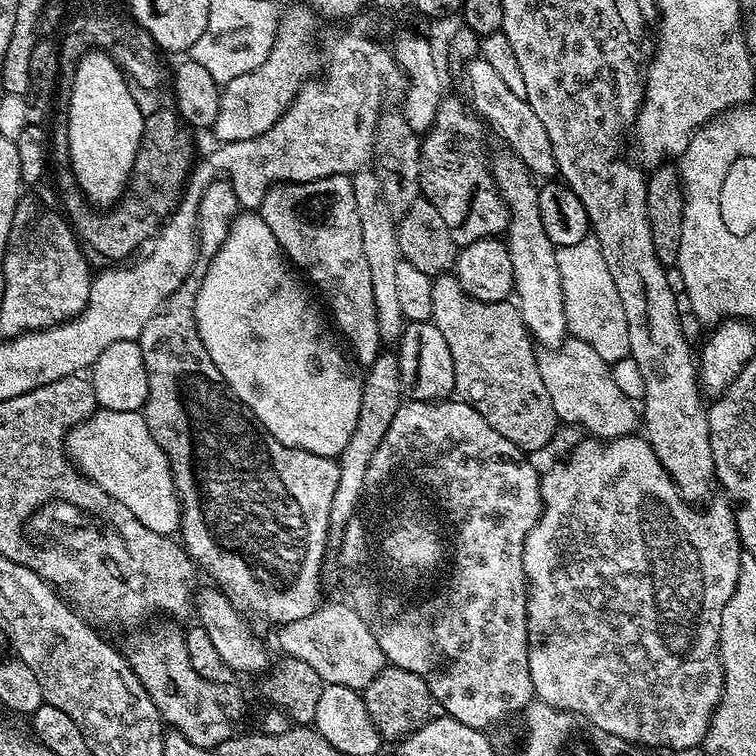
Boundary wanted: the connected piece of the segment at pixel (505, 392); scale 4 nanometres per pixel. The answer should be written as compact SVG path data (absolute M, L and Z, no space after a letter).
M452 274L435 277L432 290L434 310L431 323L442 330L442 338L446 338L446 346L450 346L450 358L454 358L455 395L478 410L478 414L482 414L482 418L502 434L502 438L510 438L521 452L533 454L542 451L556 432L558 417L550 402L550 394L546 394L534 341L520 316L519 307L512 302L482 302L467 296Z

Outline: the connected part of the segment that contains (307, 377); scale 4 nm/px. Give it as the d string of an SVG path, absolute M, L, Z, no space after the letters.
M244 210L233 216L226 240L216 251L216 257L207 261L206 267L196 299L196 325L206 354L214 358L214 366L218 366L228 389L278 442L310 454L339 457L358 422L362 380L359 375L352 376L353 365L333 325L323 311L320 313L312 305L309 289L286 259L284 249L259 211Z

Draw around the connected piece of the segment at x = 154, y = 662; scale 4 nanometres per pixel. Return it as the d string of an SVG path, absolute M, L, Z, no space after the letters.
M164 622L160 624L145 640L132 640L126 647L128 658L128 667L142 682L146 694L154 702L154 706L160 711L161 721L169 729L180 732L194 746L204 749L214 750L226 738L237 735L241 731L240 723L244 720L244 696L240 693L240 688L236 684L229 682L210 682L202 679L198 674L194 674L194 666L190 666L190 654L186 652L186 642L184 641L185 633L175 628L175 623Z

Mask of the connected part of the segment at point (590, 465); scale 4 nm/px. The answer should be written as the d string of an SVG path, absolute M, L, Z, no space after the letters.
M633 434L631 436L620 436L616 440L602 441L595 438L584 438L584 441L572 452L572 457L565 464L556 464L548 473L540 476L540 503L542 505L536 524L528 531L528 537L524 543L524 553L522 554L522 566L524 567L524 578L528 582L528 665L530 666L530 678L532 679L532 691L541 701L548 703L552 707L571 712L577 717L586 719L591 723L591 727L601 728L610 734L617 735L627 742L636 744L649 744L652 748L698 748L704 743L704 735L708 732L708 723L712 721L712 711L716 708L716 703L720 700L720 695L724 689L724 674L720 670L720 627L722 626L722 610L726 602L730 602L730 594L734 594L734 586L738 586L738 570L740 569L740 557L742 555L742 545L740 534L736 525L736 514L733 505L727 499L713 499L705 512L699 512L699 507L693 506L689 501L681 496L676 488L676 483L670 478L670 474L658 460L652 445L648 443L643 435Z

